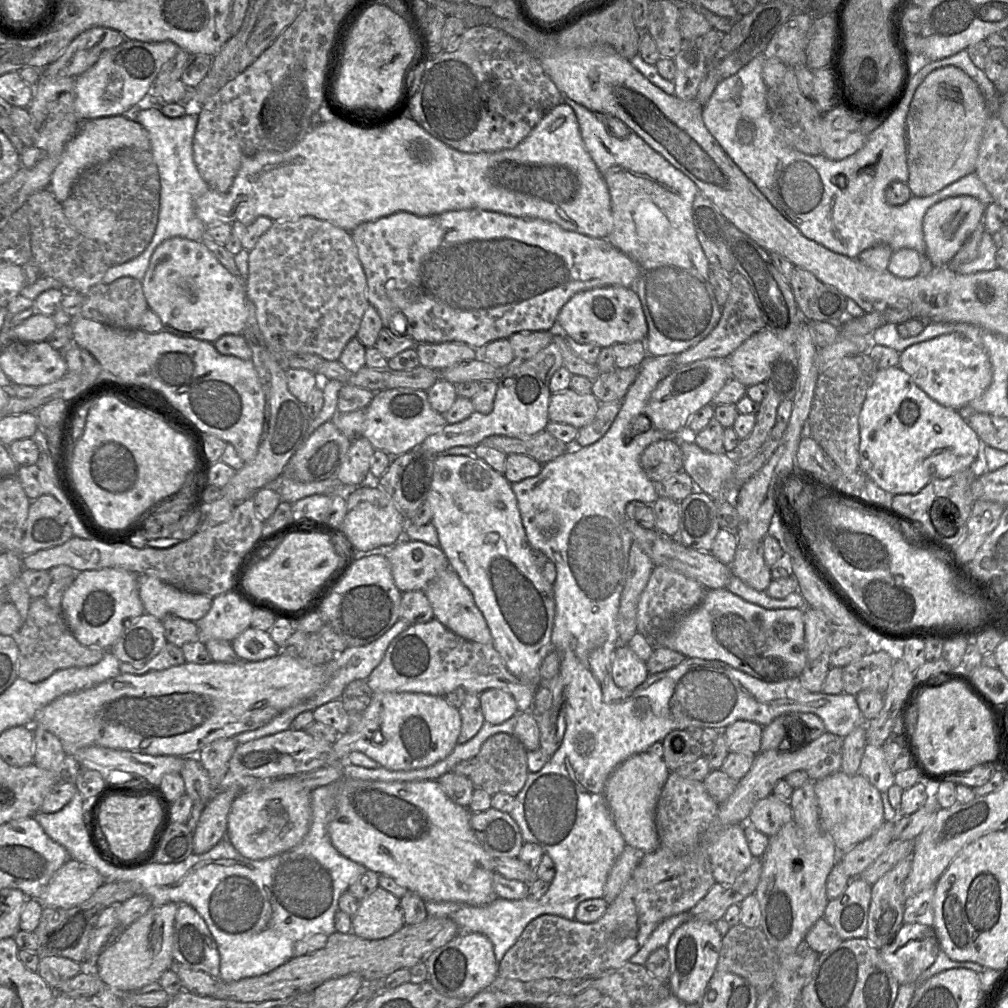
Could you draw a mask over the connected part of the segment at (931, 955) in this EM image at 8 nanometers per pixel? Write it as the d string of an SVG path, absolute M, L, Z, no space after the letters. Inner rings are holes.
M913 923L903 924L894 940L879 949L880 955L899 985L914 983L936 960L940 951L938 939L932 927Z

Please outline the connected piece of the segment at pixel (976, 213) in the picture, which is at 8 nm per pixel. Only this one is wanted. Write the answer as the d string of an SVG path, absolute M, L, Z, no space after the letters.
M959 195L945 198L932 205L923 218L923 234L926 243L925 254L934 267L948 265L967 238L982 221L987 206L977 198Z

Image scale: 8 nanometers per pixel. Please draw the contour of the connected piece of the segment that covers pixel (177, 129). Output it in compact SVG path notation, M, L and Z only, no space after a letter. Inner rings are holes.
M161 107L142 109L135 114L137 122L149 133L151 152L160 176L159 218L155 234L144 252L130 261L110 267L102 279L103 284L110 285L123 277L134 278L142 282L153 253L167 239L181 237L199 241L205 238L207 226L194 211L196 200L209 190L209 186L201 177L193 158L193 140L198 114L199 110L190 110L181 118L171 119L162 114Z

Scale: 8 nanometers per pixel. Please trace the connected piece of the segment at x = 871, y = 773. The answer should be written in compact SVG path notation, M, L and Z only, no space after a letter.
M866 745L859 774L864 776L880 793L887 792L895 784L895 773L887 764L882 746Z

